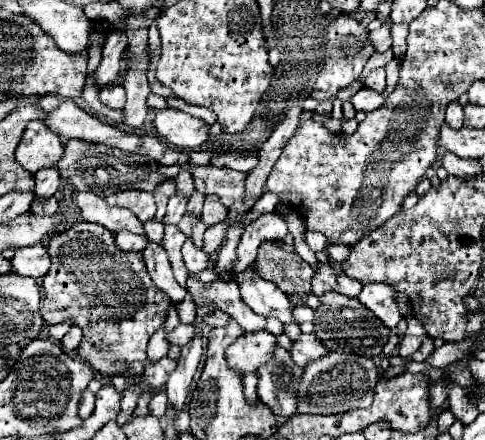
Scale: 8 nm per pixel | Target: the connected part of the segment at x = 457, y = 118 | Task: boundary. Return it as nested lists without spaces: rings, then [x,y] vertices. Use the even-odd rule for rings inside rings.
[[[451,102],[447,106],[445,122],[451,124],[451,128],[463,128],[463,106],[459,106],[459,102]]]

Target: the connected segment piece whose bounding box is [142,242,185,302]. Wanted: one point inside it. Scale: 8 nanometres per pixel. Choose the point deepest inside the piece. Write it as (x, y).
(156, 260)

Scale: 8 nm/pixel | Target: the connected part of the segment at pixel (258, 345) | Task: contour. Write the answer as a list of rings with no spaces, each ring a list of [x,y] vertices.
[[[267,330],[245,332],[243,338],[239,338],[227,348],[225,356],[231,368],[247,374],[259,368],[259,364],[265,364],[267,360],[271,360],[271,352],[275,352],[275,348],[277,348],[275,334]]]

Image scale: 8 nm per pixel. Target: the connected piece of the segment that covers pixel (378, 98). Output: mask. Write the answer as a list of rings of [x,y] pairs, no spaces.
[[[365,86],[351,98],[351,104],[355,106],[355,110],[363,110],[363,112],[377,110],[385,102],[387,102],[387,94],[385,92],[375,92],[373,88],[365,88]]]

